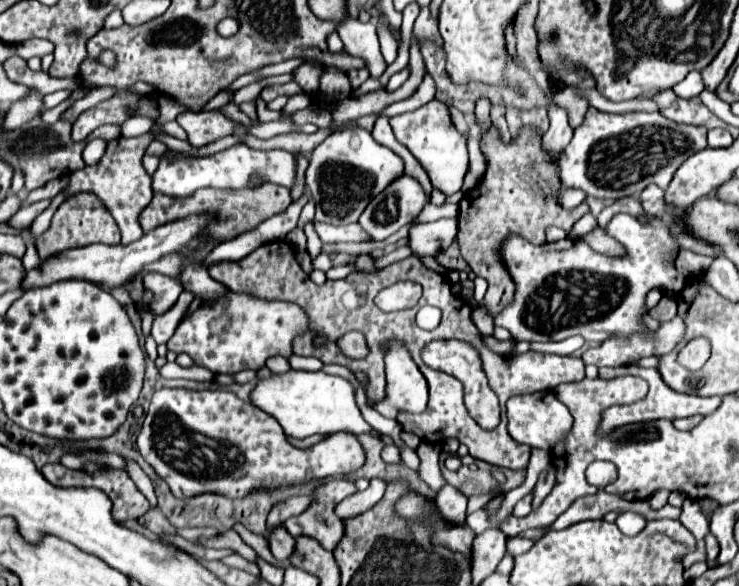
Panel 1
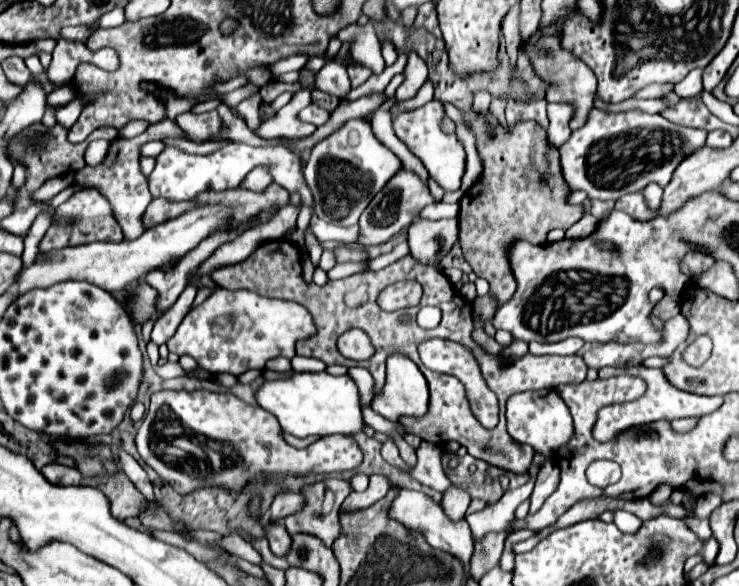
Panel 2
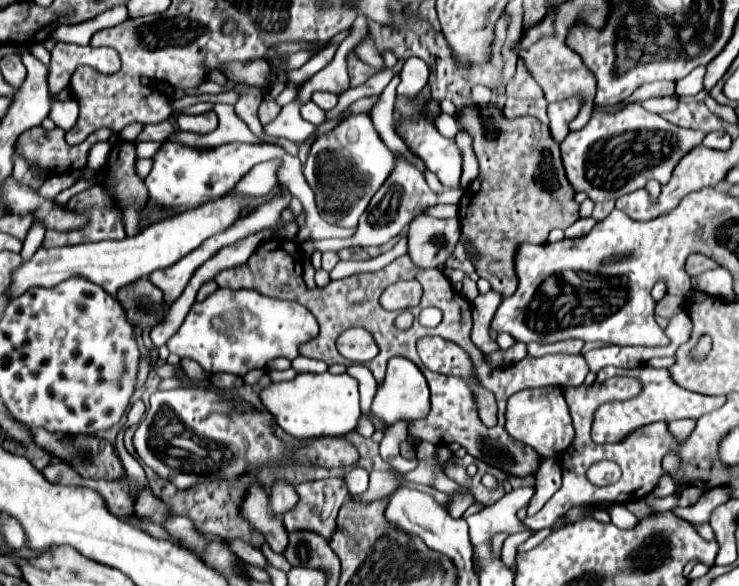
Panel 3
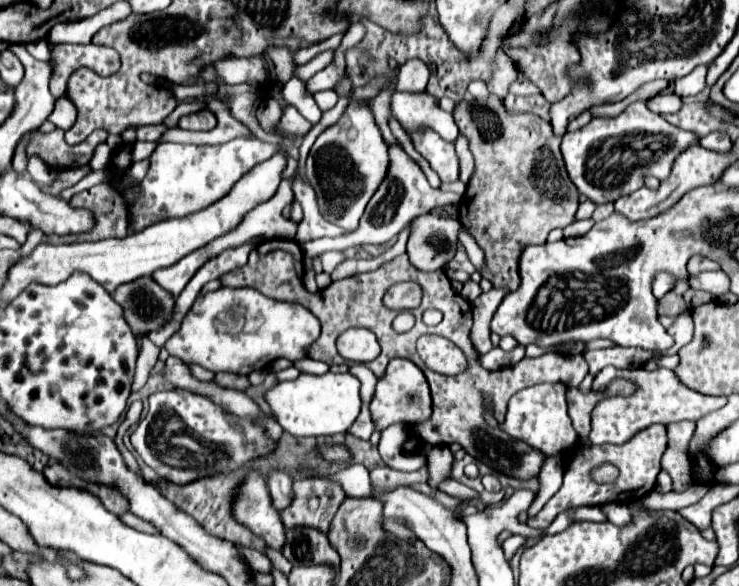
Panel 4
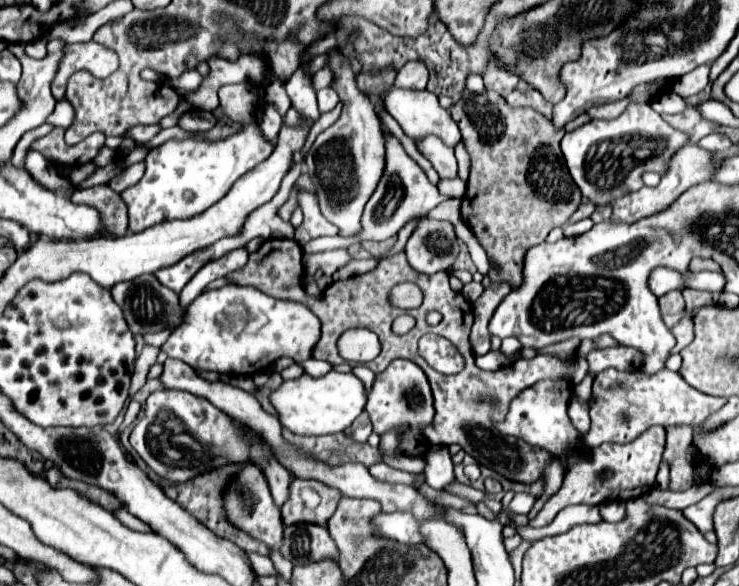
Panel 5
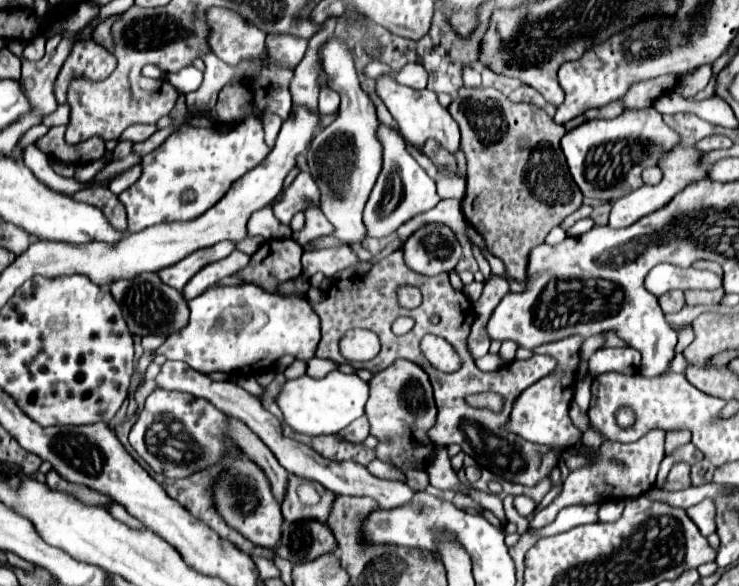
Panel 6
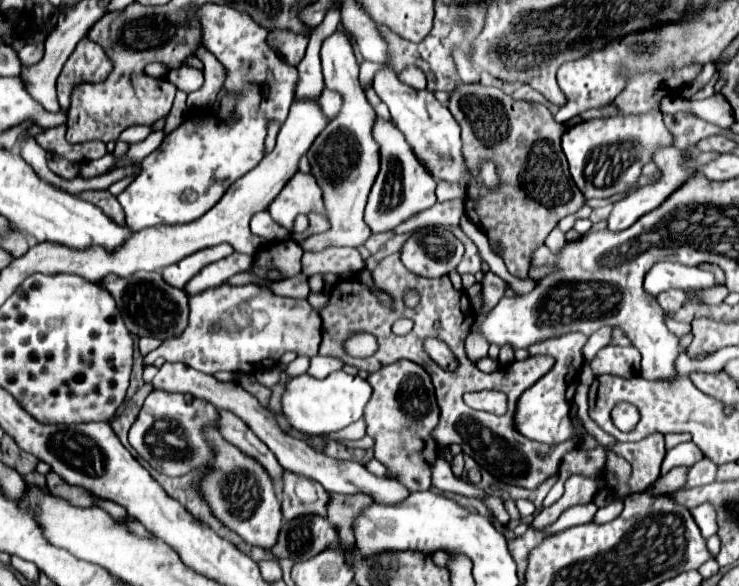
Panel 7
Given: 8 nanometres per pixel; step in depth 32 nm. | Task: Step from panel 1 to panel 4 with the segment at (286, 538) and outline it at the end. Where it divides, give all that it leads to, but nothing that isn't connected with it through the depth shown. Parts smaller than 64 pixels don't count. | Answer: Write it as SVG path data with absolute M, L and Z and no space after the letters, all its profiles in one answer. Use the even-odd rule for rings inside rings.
M250 470L248 480L238 490L234 500L234 516L252 532L262 536L270 548L282 550L286 542L286 528L280 514L272 506L268 486L258 470Z

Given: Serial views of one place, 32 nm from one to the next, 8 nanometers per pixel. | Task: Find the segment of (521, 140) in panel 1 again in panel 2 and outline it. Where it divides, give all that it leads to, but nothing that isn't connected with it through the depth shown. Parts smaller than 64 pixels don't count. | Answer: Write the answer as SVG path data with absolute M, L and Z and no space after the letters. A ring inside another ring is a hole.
M492 114L474 116L470 126L476 132L484 172L464 194L464 200L460 200L458 242L474 274L488 280L488 296L496 300L498 310L516 292L516 280L506 262L506 246L512 240L544 244L548 228L570 228L584 216L584 206L566 204L570 188L562 180L558 150L548 148L542 126L536 122L518 122L506 132Z

